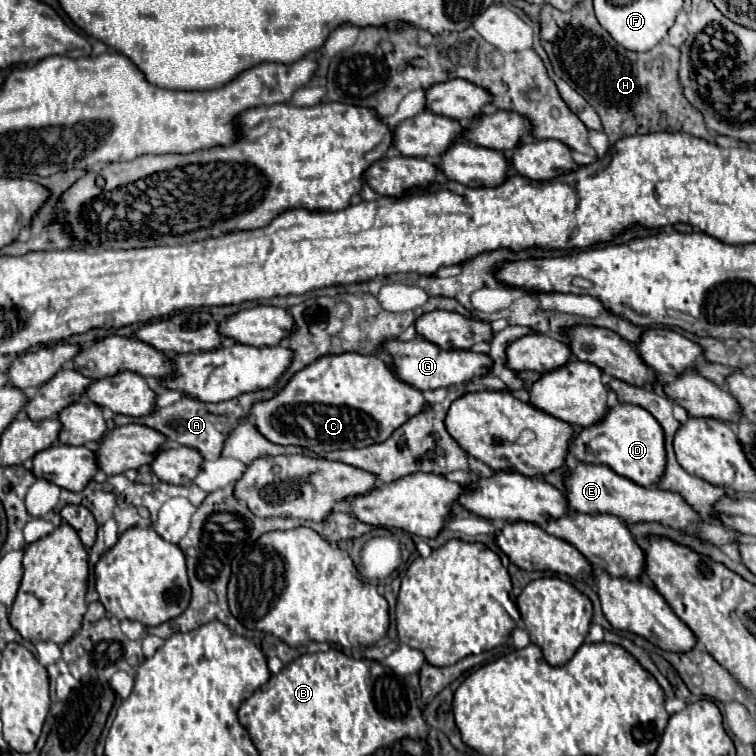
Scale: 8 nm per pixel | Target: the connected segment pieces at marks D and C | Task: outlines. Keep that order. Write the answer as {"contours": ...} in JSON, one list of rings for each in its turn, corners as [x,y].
{"contours":[[[[622,404],[608,410],[606,418],[590,428],[584,428],[572,442],[570,454],[580,462],[608,466],[616,474],[644,486],[656,486],[666,468],[666,446],[664,430],[658,420],[644,408]]],[[[346,352],[340,356],[322,356],[314,364],[306,366],[284,386],[284,390],[266,402],[256,402],[252,414],[256,416],[258,430],[274,444],[296,444],[312,450],[318,456],[324,456],[332,450],[342,448],[366,448],[380,444],[392,436],[396,428],[414,418],[426,408],[426,400],[420,390],[402,382],[394,368],[388,366],[378,356],[362,356]]]]}

